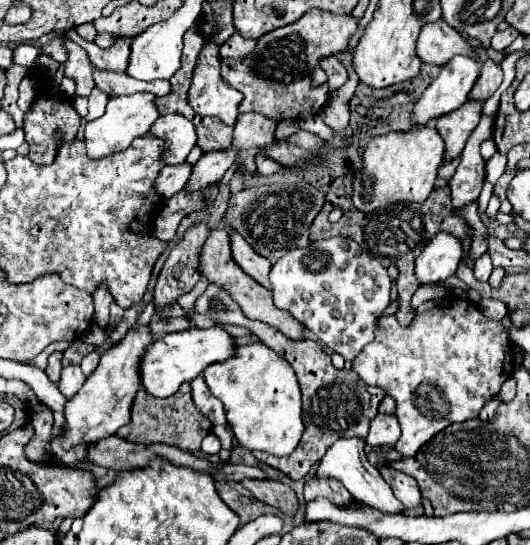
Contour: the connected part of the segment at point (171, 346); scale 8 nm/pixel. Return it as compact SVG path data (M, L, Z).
M221 325L209 329L191 327L179 333L167 333L163 339L157 339L147 349L141 363L141 383L147 389L147 393L153 397L171 397L173 393L179 391L181 383L199 377L201 371L205 371L205 367L225 359L233 359L235 349L237 349L235 337L227 333Z

